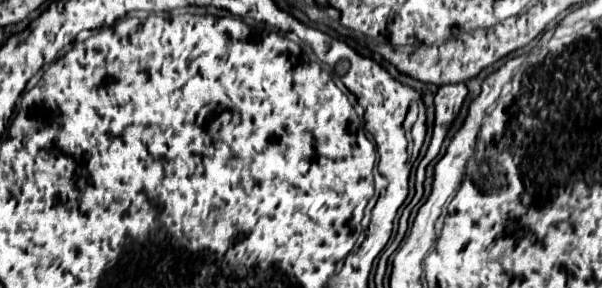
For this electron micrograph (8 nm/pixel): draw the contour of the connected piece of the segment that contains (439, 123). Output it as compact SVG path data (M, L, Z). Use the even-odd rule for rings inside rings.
M446 84L446 86L440 86L440 90L438 90L438 94L436 94L436 98L434 98L434 104L436 104L434 134L432 134L432 140L430 140L430 148L428 148L426 156L422 158L422 162L419 163L416 170L415 195L411 202L405 207L400 217L395 239L390 247L386 249L392 250L392 254L399 248L399 245L404 240L412 209L417 205L424 194L426 166L438 156L440 146L442 146L442 140L444 140L444 136L448 134L448 130L450 130L450 126L454 124L454 120L458 118L458 114L460 114L460 110L462 110L462 104L464 104L466 96L468 96L466 84Z

